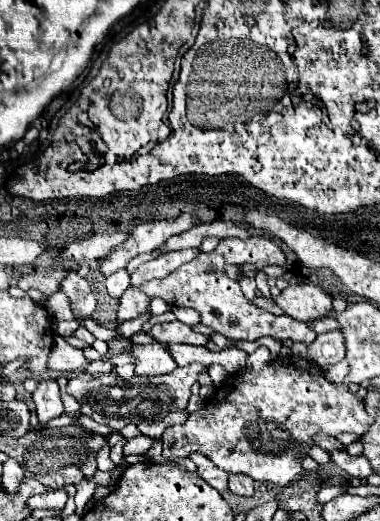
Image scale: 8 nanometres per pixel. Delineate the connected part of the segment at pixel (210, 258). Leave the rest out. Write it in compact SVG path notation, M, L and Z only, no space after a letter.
M251 236L247 240L239 240L239 238L219 240L219 244L213 252L199 254L195 260L183 264L179 270L171 272L167 278L151 280L139 288L133 288L133 286L127 288L119 300L117 324L141 316L143 300L163 298L167 304L197 310L201 314L201 322L205 326L211 326L215 332L219 332L227 338L233 338L233 340L257 340L261 336L271 336L277 340L293 340L293 342L303 342L303 344L311 344L315 340L317 334L307 324L295 322L295 320L287 318L285 314L275 316L271 312L265 312L265 310L253 306L243 296L239 282L225 274L225 268L231 264L237 264L237 266L255 264L257 268L265 268L269 264L285 266L285 254L271 238L265 238L265 236Z

